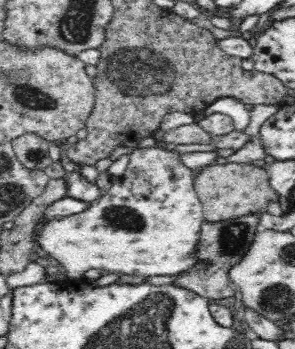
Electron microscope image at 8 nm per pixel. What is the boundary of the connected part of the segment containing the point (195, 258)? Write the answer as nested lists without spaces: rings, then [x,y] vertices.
[[[134,146],[126,170],[111,180],[111,188],[80,213],[47,221],[40,231],[39,245],[51,257],[64,265],[68,277],[80,277],[88,269],[102,269],[102,273],[119,272],[124,275],[175,275],[192,271],[200,263],[201,225],[205,221],[202,202],[193,186],[192,169],[181,160],[182,153],[164,147],[139,149]]]

